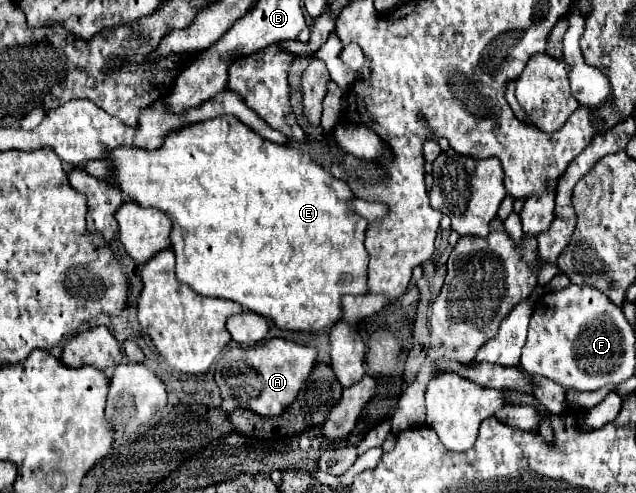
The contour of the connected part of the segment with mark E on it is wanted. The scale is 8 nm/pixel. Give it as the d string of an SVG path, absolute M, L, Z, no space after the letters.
M218 117L206 123L196 123L172 133L158 151L142 151L134 147L118 147L108 161L112 167L112 179L116 181L118 189L128 197L136 199L136 203L144 207L156 207L162 213L170 215L174 223L172 231L172 251L176 255L176 275L182 283L190 285L194 291L206 297L220 297L240 303L244 309L250 309L258 315L264 315L274 321L276 327L286 331L322 331L332 327L342 319L342 297L344 295L366 295L368 293L368 251L364 247L364 235L368 229L368 221L360 217L356 211L350 209L350 199L354 199L350 187L340 179L334 179L332 173L324 171L306 151L292 149L288 145L270 143L260 135L254 135L250 127L238 123L238 119Z

